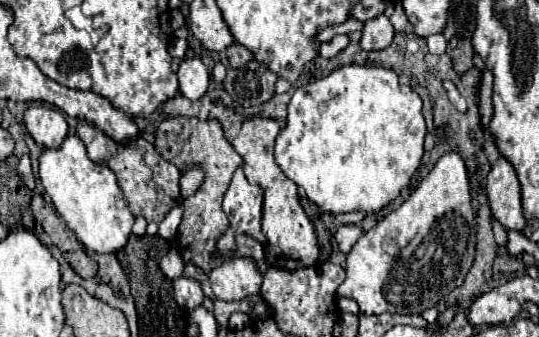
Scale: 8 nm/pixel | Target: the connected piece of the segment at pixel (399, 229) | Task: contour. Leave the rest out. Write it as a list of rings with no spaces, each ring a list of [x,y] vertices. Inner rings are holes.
[[[448,153],[398,209],[356,241],[346,255],[346,279],[336,293],[354,299],[362,315],[418,315],[464,283],[476,253],[474,231],[466,165],[458,153]]]

